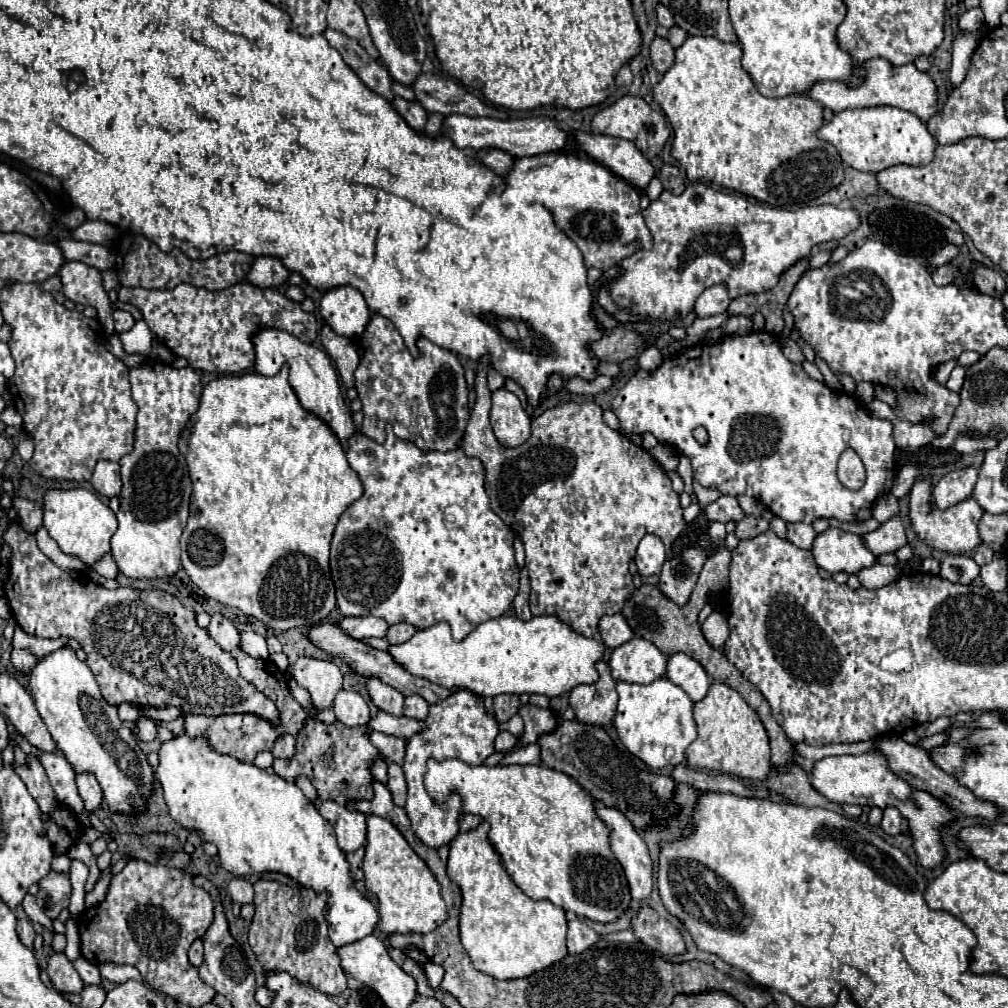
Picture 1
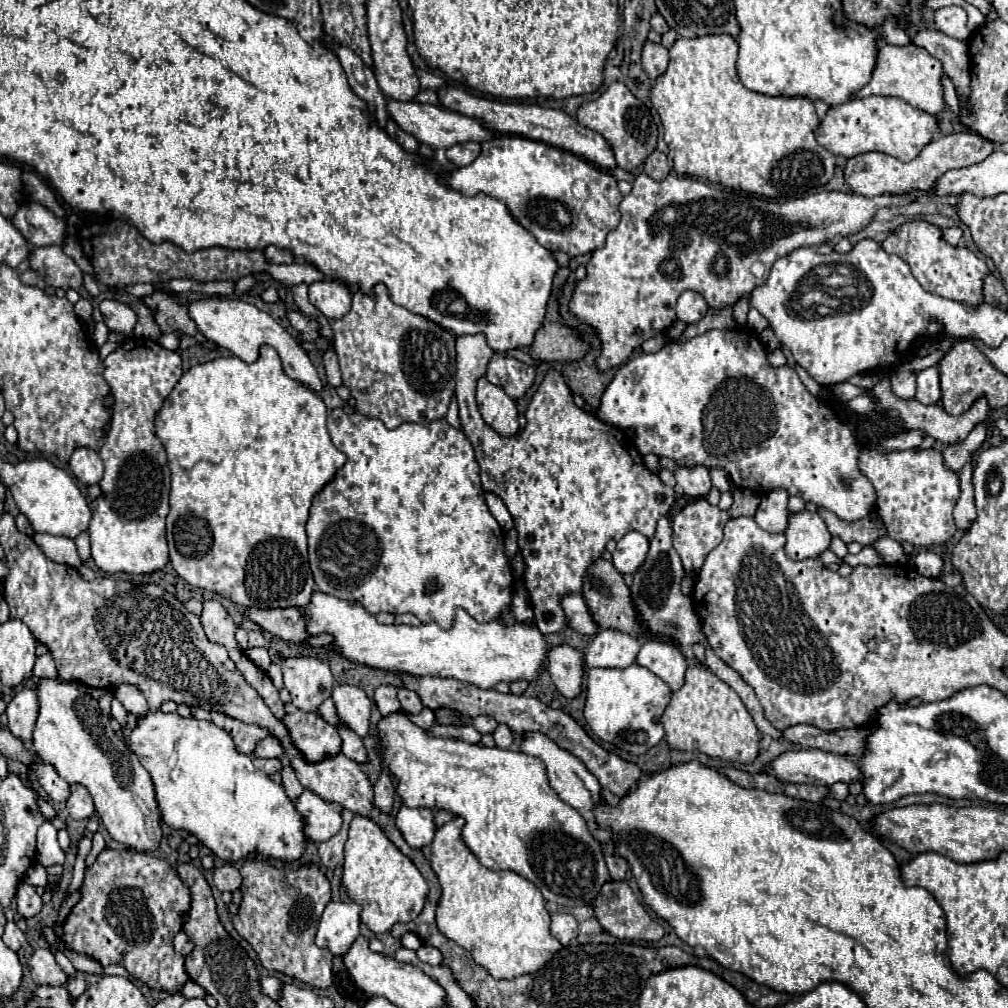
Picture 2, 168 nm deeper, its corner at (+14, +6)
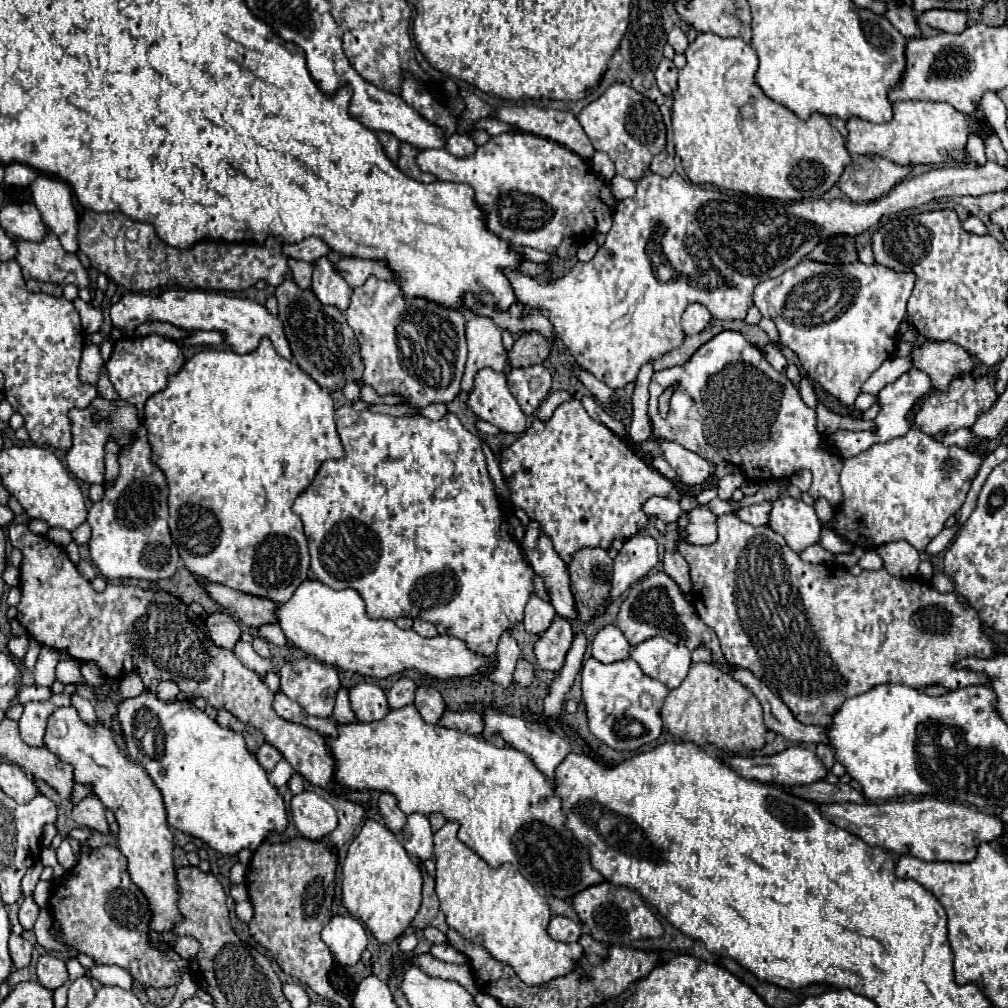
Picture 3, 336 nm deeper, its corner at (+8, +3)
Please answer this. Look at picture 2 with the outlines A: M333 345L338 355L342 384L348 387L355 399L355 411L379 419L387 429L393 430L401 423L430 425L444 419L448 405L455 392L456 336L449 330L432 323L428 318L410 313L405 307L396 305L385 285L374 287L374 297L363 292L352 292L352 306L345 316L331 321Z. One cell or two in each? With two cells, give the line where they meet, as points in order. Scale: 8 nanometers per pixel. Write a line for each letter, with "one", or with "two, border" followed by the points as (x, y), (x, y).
A: one

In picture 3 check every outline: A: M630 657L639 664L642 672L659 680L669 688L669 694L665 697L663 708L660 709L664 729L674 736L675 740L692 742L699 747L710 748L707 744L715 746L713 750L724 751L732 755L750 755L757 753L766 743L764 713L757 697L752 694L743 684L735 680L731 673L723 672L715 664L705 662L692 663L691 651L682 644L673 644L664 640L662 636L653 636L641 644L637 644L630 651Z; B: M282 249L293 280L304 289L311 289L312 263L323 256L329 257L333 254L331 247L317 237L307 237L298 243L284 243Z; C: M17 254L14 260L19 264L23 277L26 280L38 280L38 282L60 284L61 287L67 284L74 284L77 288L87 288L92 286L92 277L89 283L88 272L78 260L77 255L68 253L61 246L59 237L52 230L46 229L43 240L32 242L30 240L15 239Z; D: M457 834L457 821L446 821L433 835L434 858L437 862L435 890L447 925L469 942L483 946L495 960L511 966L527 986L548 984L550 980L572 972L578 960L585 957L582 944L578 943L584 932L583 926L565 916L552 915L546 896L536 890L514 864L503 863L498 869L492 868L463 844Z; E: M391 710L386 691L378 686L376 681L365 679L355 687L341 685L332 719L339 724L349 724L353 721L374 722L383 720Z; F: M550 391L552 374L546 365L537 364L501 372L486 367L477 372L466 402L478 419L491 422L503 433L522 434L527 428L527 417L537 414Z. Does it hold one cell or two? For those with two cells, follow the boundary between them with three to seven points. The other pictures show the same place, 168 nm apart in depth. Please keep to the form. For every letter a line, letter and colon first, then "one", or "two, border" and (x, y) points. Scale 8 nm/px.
A: two, border (691, 662), (688, 672), (678, 685), (669, 689)
B: two, border (287, 257), (303, 259), (311, 263)
C: one
D: two, border (552, 915), (546, 925), (546, 931), (558, 941), (577, 942)
E: two, border (349, 688), (348, 697), (356, 720)
F: two, border (507, 371), (506, 382), (508, 389), (516, 399), (519, 407), (528, 416)

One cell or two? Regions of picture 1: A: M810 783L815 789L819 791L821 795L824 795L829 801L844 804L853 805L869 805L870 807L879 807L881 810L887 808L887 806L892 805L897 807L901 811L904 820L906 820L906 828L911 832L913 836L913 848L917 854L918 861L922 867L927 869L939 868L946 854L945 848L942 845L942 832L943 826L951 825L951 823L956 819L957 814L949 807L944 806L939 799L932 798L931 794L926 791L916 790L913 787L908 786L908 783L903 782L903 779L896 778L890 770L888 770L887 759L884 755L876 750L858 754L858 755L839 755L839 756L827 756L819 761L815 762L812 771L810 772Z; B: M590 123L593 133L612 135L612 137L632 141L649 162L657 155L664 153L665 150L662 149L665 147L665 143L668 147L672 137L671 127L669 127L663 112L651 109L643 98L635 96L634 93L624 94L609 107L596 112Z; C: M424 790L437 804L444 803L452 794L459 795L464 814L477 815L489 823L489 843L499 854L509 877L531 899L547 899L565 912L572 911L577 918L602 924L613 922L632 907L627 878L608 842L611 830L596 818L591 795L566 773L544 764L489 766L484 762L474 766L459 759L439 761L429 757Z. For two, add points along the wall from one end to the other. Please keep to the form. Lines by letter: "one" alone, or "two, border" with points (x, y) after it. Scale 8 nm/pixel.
A: one
B: one
C: one

